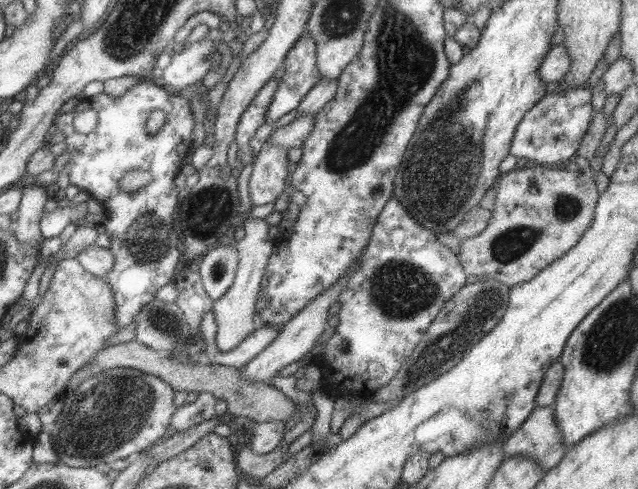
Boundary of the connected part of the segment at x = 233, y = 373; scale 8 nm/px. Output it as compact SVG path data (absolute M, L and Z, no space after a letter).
M134 340L127 341L127 343L119 343L119 345L111 345L93 356L87 364L83 365L83 368L73 374L73 378L69 378L66 392L75 390L82 381L92 378L95 374L101 373L101 371L116 368L133 368L143 373L154 375L167 383L167 385L170 385L174 391L209 392L216 399L223 399L228 404L227 413L229 416L232 416L234 421L237 419L249 419L258 422L286 422L287 419L293 418L298 413L291 399L287 399L273 385L261 381L245 381L241 377L241 369L220 364L211 365L210 363L207 365L201 363L185 365L185 363L179 363L179 361L175 361L175 359L170 357L164 357L162 354L144 347Z

